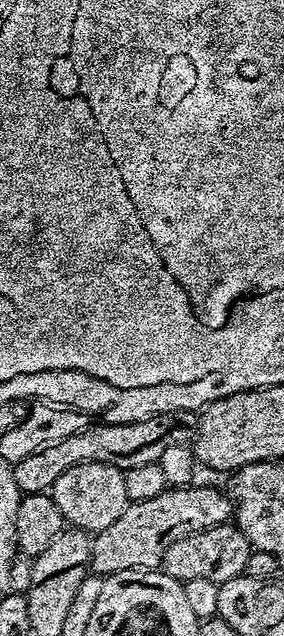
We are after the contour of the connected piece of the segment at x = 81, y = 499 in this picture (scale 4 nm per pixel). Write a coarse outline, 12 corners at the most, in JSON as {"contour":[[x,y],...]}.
{"contour":[[89,463],[49,493],[68,524],[93,535],[130,502],[124,470]]}

